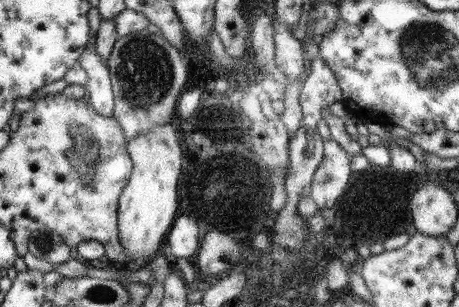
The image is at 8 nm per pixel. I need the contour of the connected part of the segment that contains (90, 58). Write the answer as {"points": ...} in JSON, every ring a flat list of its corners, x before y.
{"points":[[88,47,77,59,86,72,85,88,88,89,88,102,101,116,112,116,113,98,108,66,96,55,94,47]]}

